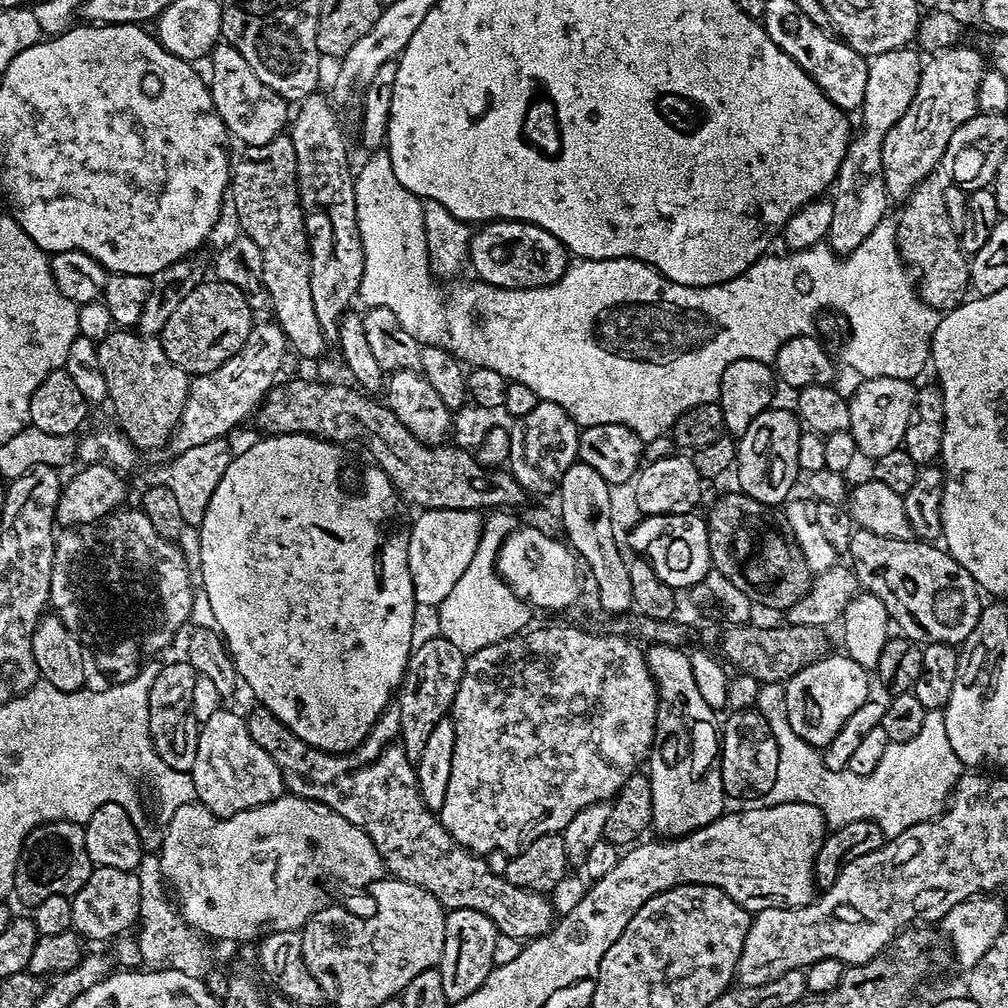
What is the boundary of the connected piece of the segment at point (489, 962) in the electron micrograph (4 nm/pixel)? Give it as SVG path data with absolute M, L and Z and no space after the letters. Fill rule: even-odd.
M465 908L451 909L445 915L446 938L442 946L442 958L439 970L442 974L442 987L449 1002L462 998L470 998L482 982L492 973L494 967L494 942L498 935L494 922L486 918L484 912L466 910Z

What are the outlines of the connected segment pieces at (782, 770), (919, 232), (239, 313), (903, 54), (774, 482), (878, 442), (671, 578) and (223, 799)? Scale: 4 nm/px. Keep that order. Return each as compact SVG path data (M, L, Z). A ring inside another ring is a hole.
M783 683L764 684L757 694L755 707L769 723L778 744L778 776L774 786L762 796L765 805L809 804L822 813L825 825L832 830L850 822L873 820L885 837L902 834L902 830L918 822L936 819L962 775L961 762L950 747L944 713L940 710L929 710L922 730L910 742L889 743L882 762L870 774L859 776L847 770L830 770L824 765L823 755L794 734L786 714Z
M933 174L922 182L916 190L914 190L912 197L902 210L902 214L894 221L894 244L901 258L912 266L918 276L918 288L916 288L917 295L920 295L927 305L939 312L945 312L952 308L956 308L965 297L965 290L969 289L971 281L971 267L970 262L960 244L960 234L949 217L946 210L945 195L943 193L945 181L939 180L939 175Z
M209 278L192 291L190 298L178 302L158 339L166 350L166 358L170 358L174 366L192 376L201 376L218 370L222 362L234 358L234 354L242 350L242 342L246 342L254 323L252 315L254 309L251 303L246 294L234 286L234 282Z
M897 46L873 53L866 63L866 86L860 99L860 125L857 127L854 140L847 147L845 158L839 164L839 170L836 172L836 179L832 187L832 195L834 194L834 196L829 207L831 218L828 223L827 243L834 253L839 255L852 253L862 242L868 240L872 230L885 219L886 197L883 192L881 161L883 135L892 123L898 122L906 110L915 104L917 90L920 89L924 73L923 57L919 56L916 50L910 46Z
M771 406L758 414L746 432L738 436L734 475L739 491L769 506L783 505L793 495L792 487L802 476L798 466L798 440L801 421L795 411Z
M902 378L861 379L860 385L848 396L850 426L856 451L861 457L869 456L875 462L882 454L890 454L904 443L904 435L916 410L916 388L913 381Z
M695 511L673 516L644 516L628 534L626 544L647 558L654 566L654 574L666 582L673 590L695 589L712 568L710 542L708 541L708 521Z
M221 710L210 714L210 718L199 725L199 730L198 755L194 757L194 766L190 773L190 788L191 791L192 788L196 791L195 799L205 808L209 808L216 816L233 816L285 795L284 779L278 766L274 766L274 758L270 758L270 754L266 754L266 750L262 750L262 746L258 746L254 738L250 738L247 719L241 713L239 716L236 712Z

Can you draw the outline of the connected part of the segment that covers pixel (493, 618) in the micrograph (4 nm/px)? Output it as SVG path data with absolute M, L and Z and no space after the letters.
M492 522L485 523L478 548L474 550L474 558L470 558L470 566L466 566L454 590L450 590L450 594L446 594L446 598L438 606L439 635L454 642L454 646L458 646L458 650L465 654L477 652L486 646L494 646L494 642L502 642L511 636L519 636L533 623L532 605L525 600L519 600L514 590L510 590L510 586L496 573L496 559L504 538L505 533L499 532Z

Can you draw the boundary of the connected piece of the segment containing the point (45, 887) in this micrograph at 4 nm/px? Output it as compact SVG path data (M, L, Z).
M59 820L38 825L26 838L20 851L14 874L14 896L25 906L31 906L51 898L54 894L73 897L90 878L93 870L90 854L86 854L84 825L69 820Z

